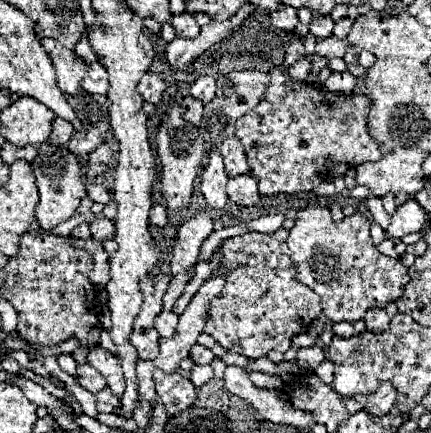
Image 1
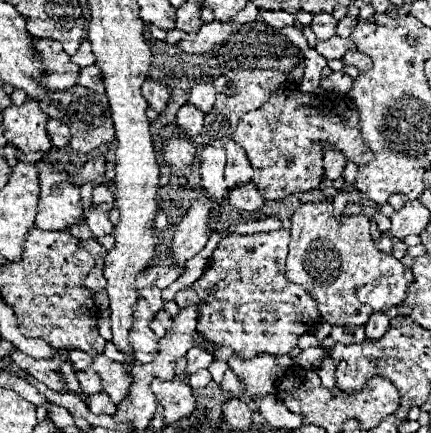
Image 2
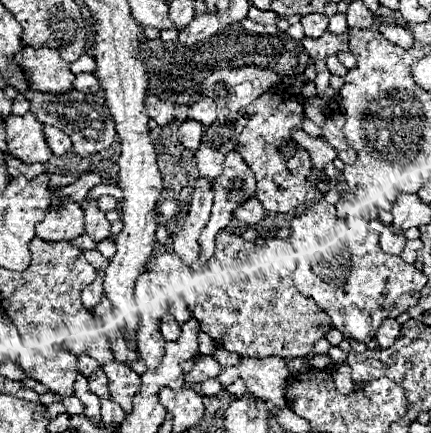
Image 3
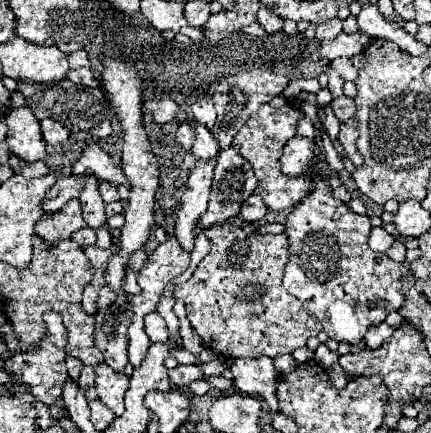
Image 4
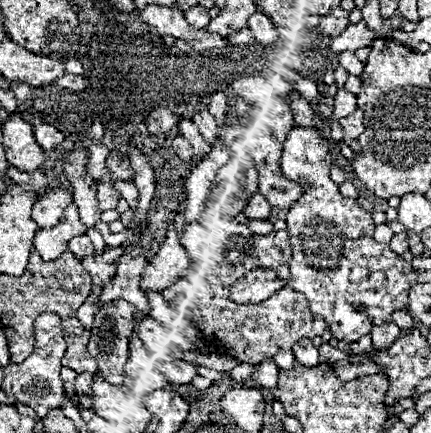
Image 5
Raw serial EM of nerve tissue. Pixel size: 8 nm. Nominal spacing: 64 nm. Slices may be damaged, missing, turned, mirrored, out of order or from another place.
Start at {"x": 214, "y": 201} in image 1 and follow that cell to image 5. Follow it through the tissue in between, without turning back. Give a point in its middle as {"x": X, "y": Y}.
{"x": 187, "y": 127}

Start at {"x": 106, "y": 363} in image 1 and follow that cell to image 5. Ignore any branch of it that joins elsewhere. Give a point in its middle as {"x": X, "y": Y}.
{"x": 109, "y": 401}

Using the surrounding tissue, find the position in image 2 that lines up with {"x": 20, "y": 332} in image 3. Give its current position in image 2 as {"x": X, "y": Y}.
{"x": 18, "y": 323}

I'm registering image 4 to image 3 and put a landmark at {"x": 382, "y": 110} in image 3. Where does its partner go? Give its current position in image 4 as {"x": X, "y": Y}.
{"x": 393, "y": 113}

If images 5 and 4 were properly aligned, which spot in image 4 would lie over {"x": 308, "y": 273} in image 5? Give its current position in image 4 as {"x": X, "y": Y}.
{"x": 305, "y": 279}

